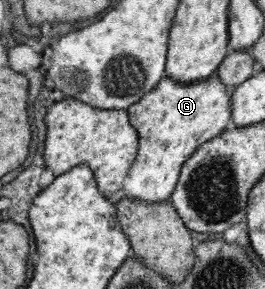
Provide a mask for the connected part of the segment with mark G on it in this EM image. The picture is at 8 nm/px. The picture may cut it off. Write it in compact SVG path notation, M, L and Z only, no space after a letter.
M216 73L189 85L164 76L153 90L127 109L129 123L138 133L138 152L121 189L109 199L113 204L123 201L123 197L147 203L170 199L183 163L205 141L211 141L231 125L231 90L220 82Z

